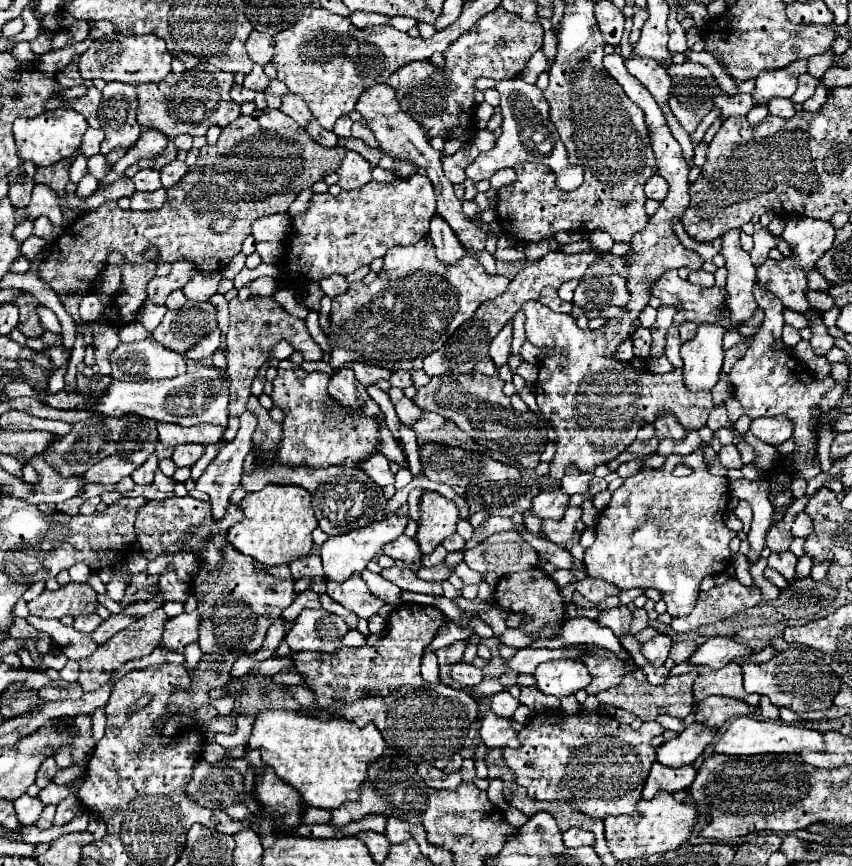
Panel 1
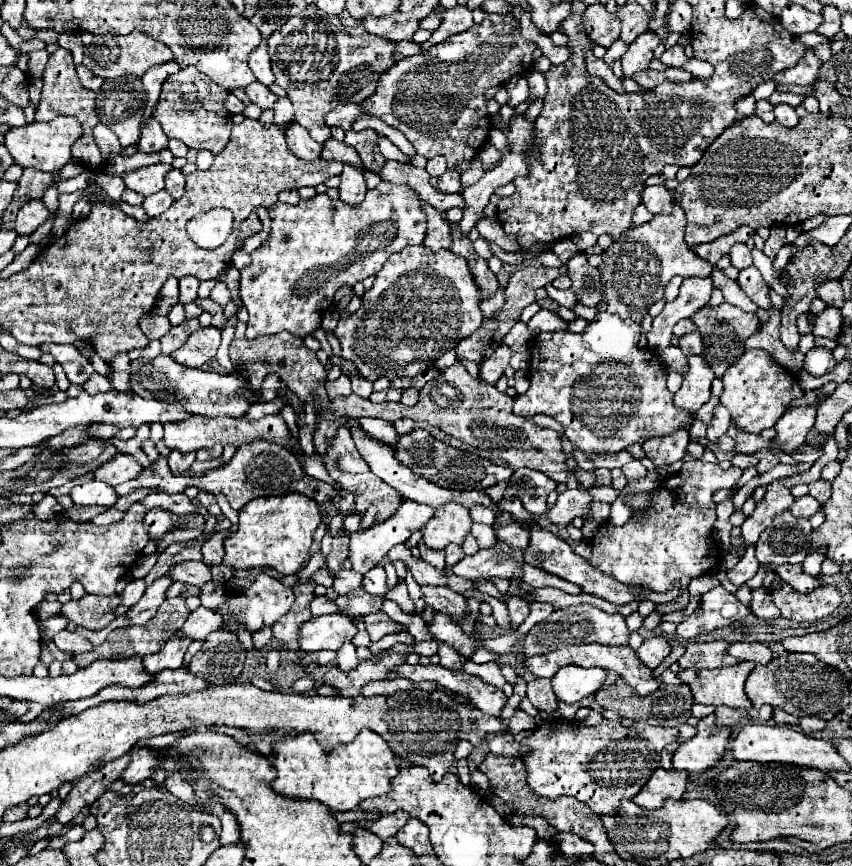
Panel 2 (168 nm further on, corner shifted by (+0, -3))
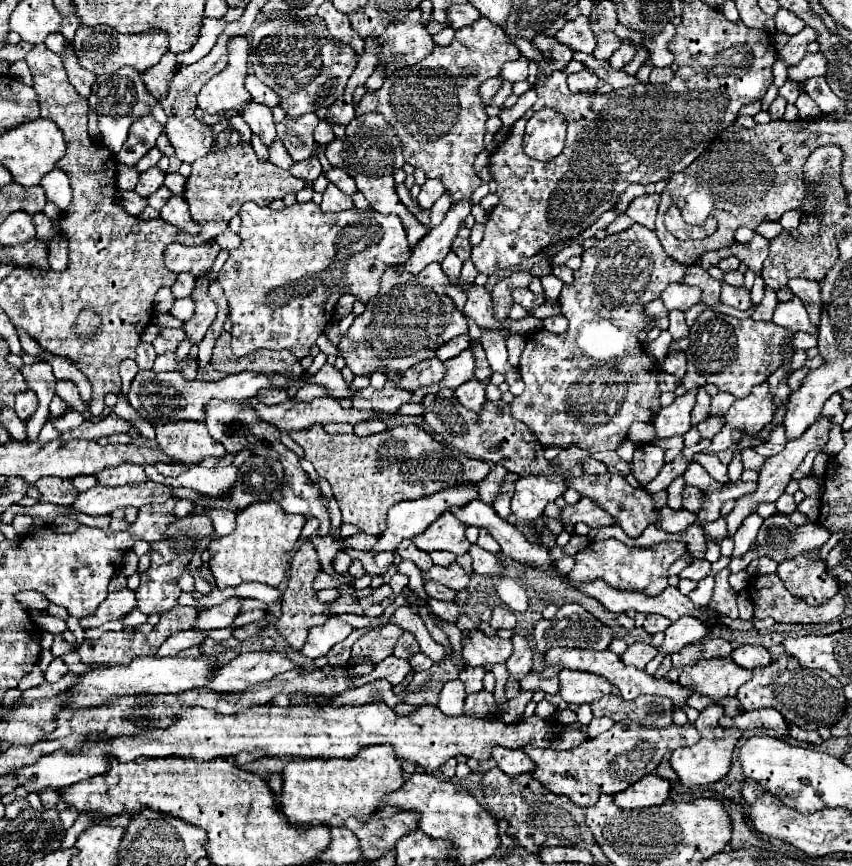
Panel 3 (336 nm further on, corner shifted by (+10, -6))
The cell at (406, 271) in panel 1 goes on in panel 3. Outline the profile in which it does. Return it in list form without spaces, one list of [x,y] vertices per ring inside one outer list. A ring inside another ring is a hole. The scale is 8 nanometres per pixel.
[[[430,263],[430,267],[426,267],[418,275],[398,271],[398,265],[388,267],[382,273],[378,295],[370,303],[366,303],[364,313],[356,315],[352,327],[342,335],[340,343],[336,345],[338,353],[346,359],[346,365],[352,369],[352,373],[362,375],[362,377],[370,377],[372,371],[404,373],[408,367],[412,367],[420,361],[432,359],[436,355],[438,347],[442,347],[450,339],[468,333],[468,321],[456,309],[454,301],[448,297],[448,287],[450,287],[450,279],[442,271],[440,263]]]

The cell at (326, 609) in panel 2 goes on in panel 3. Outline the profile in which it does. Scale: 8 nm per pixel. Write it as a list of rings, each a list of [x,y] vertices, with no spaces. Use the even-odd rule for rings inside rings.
[[[342,595],[338,599],[334,599],[332,603],[326,605],[328,607],[328,615],[342,615],[342,613],[354,613],[354,615],[362,615],[362,607],[358,604],[358,598],[351,595]]]

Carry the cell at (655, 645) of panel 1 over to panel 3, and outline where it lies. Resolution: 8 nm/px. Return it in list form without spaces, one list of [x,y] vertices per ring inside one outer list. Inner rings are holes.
[[[632,643],[626,653],[622,655],[622,661],[626,665],[634,665],[636,669],[646,669],[646,665],[656,657],[658,649],[646,643]]]

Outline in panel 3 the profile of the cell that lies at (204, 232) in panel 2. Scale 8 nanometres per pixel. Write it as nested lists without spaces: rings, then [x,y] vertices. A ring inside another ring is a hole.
[[[172,195],[166,201],[166,205],[160,211],[160,217],[164,221],[168,221],[170,225],[174,225],[174,227],[178,227],[178,229],[182,229],[182,231],[186,231],[190,235],[198,235],[200,233],[200,223],[194,223],[190,219],[188,205],[186,205],[184,197],[180,197],[180,195]]]

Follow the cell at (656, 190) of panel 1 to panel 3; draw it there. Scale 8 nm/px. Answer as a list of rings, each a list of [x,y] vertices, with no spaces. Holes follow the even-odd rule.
[[[658,193],[636,197],[628,205],[626,215],[632,217],[636,223],[648,227],[648,229],[654,229],[654,221],[656,221],[656,213],[658,213],[658,203],[660,203],[660,195]]]

